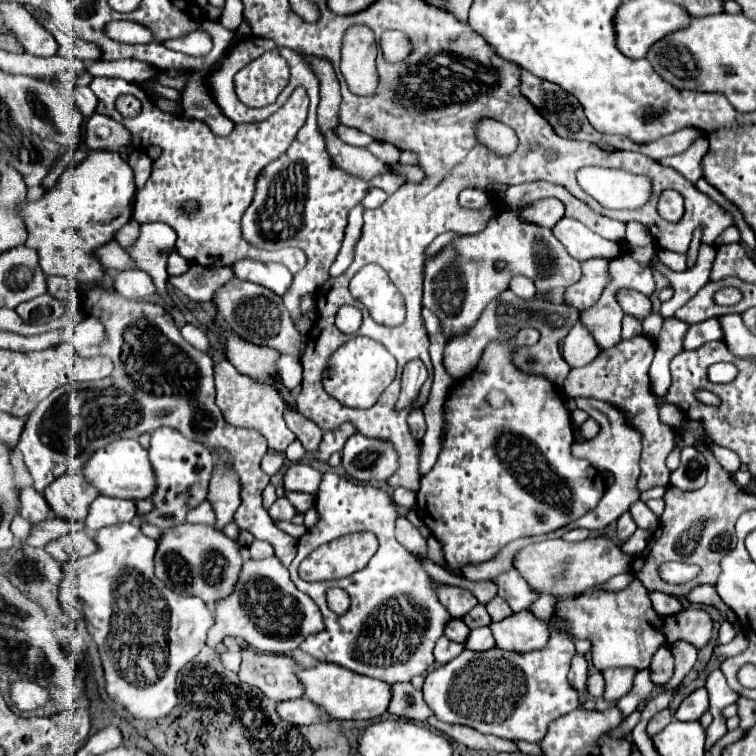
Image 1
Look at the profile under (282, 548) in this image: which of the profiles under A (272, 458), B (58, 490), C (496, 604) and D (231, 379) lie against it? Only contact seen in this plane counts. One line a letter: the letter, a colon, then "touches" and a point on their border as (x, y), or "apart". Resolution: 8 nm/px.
A: touches (261, 467)
B: touches (59, 477)
C: apart
D: touches (228, 421)

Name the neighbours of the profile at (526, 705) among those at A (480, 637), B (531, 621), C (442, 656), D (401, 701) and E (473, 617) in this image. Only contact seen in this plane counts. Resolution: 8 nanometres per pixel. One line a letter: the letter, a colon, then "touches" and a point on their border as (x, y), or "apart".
A: touches (479, 651)
B: touches (527, 651)
C: touches (450, 660)
D: touches (426, 702)
E: apart

